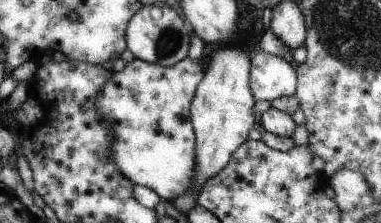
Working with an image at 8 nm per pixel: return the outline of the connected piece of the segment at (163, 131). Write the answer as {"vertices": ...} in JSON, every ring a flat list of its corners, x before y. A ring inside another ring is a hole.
{"vertices":[[185,57,170,67,135,58,121,72,113,72,96,100,102,120,111,123,114,139,109,156,136,185,153,189,163,201,174,201,190,189,196,167,196,131,191,106,207,62]]}

